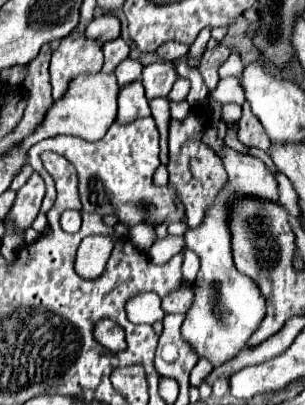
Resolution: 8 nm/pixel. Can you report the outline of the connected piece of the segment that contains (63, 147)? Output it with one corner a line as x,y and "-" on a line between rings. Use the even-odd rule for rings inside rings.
144,117
132,123
126,123
126,127
118,123
112,125
104,139
98,143
88,143
82,139
70,139
70,137
52,137
46,141
40,141
38,145
28,151
28,163
34,171
38,172
46,183
46,197
42,201
42,213
48,213
48,209
54,205
56,189
50,179
50,174
44,169
40,161
40,153
52,151
58,155
64,155
78,171
78,191
84,211
88,213
100,213
100,215
116,215
126,225
136,225
140,221
148,221
152,225
158,225
168,219
172,211
176,211
172,193
168,187
154,187
152,175
160,165
158,159
158,129
152,117

